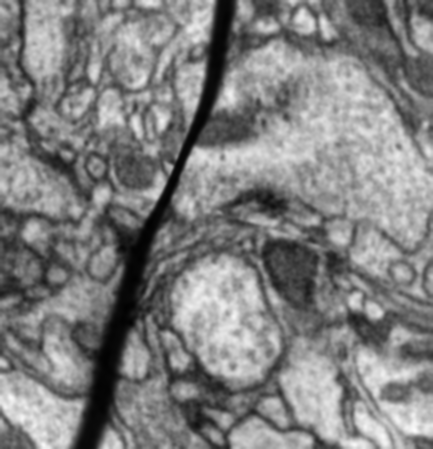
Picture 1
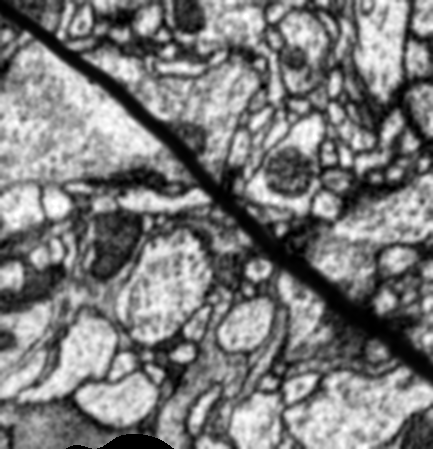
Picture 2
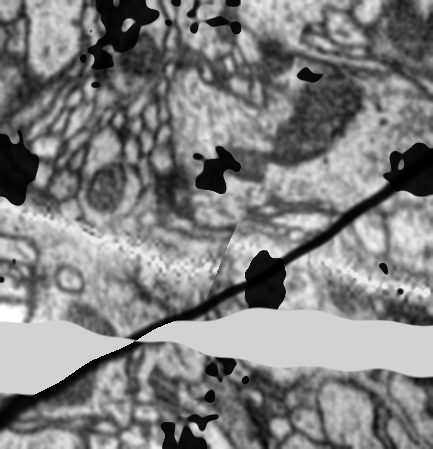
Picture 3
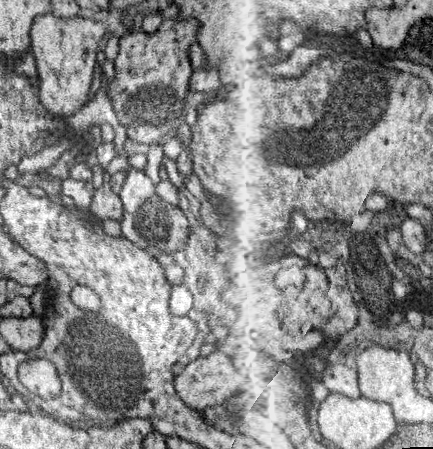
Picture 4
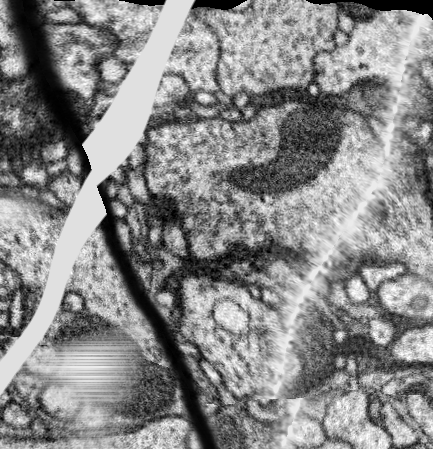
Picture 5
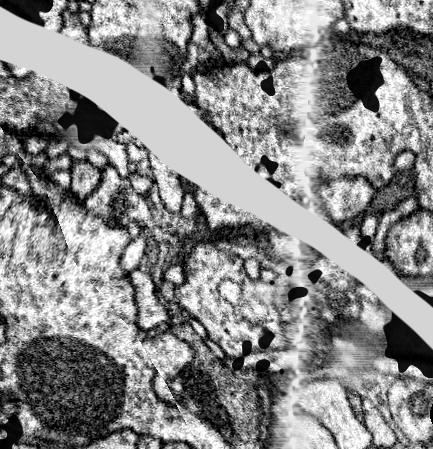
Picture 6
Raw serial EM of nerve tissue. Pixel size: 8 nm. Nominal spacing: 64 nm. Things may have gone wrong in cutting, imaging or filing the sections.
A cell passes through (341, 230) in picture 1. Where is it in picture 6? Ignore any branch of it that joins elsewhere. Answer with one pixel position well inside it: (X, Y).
(370, 226)

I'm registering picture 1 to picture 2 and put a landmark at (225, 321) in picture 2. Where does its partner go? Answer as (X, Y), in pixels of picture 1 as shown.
(148, 346)

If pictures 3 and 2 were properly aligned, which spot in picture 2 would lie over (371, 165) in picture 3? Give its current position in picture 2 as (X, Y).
(80, 128)

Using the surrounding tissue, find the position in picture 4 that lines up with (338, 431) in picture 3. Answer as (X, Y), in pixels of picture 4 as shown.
(375, 387)

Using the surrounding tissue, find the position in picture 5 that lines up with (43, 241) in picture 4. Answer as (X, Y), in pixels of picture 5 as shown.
(7, 240)

